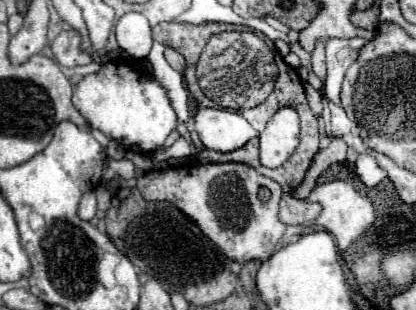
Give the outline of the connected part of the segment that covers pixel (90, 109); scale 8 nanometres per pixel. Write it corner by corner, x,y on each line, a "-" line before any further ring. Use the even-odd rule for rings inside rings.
110,61
98,73
84,77
74,89
72,103
94,129
130,151
154,153
176,129
176,113
164,87
156,79
140,77
128,65
118,61

